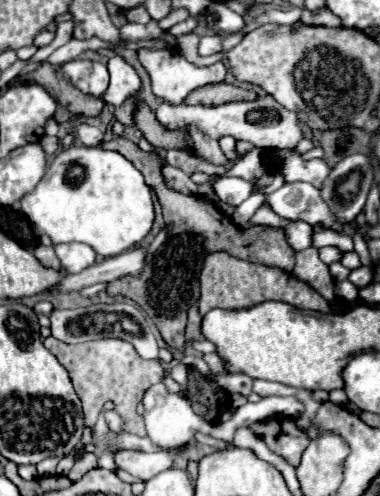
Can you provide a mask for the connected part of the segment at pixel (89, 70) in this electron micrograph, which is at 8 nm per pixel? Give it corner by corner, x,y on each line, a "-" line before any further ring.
72,60
64,64
64,74
70,78
72,86
84,94
102,98
110,84
108,68
92,60

